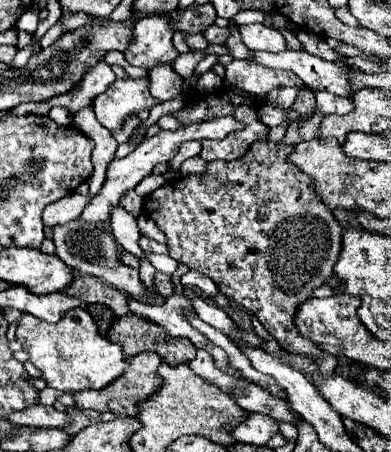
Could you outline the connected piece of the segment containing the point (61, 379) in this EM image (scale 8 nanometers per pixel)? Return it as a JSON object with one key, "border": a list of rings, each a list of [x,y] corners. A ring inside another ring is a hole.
{"border":[[[76,308],[62,316],[58,324],[42,322],[32,314],[22,314],[16,330],[16,340],[22,342],[24,350],[30,354],[30,360],[44,372],[42,378],[48,382],[50,388],[68,392],[68,390],[102,390],[114,380],[118,380],[128,362],[122,348],[98,334],[98,326],[92,316]]]}

